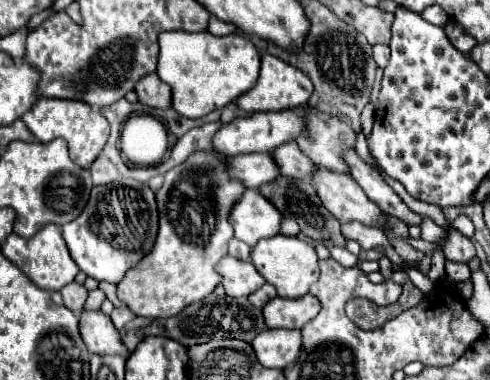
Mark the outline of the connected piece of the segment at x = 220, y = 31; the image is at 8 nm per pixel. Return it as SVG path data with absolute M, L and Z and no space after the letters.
M210 16L210 20L208 20L208 32L212 32L214 36L226 36L226 34L232 34L234 30L236 30L234 24L218 20L216 16Z

